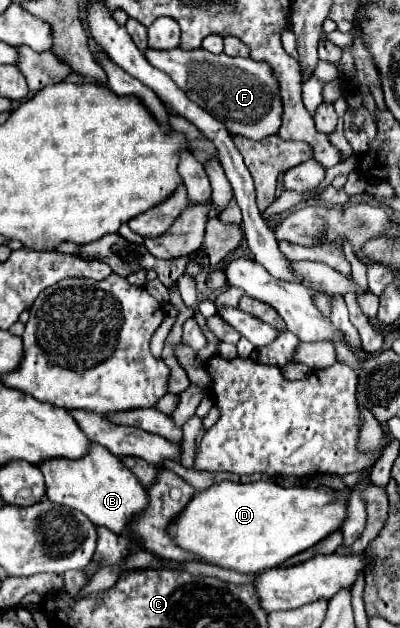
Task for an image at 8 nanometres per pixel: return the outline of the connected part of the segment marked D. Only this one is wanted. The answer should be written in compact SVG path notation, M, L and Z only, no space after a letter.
M225 480L213 484L203 492L195 492L187 508L169 526L169 534L183 550L193 552L207 564L215 564L237 572L261 572L267 568L275 568L283 564L287 558L315 546L323 538L339 530L343 526L343 520L347 520L347 498L339 494L327 494L325 490L303 486L283 488L275 482L263 480L251 484L235 484Z

